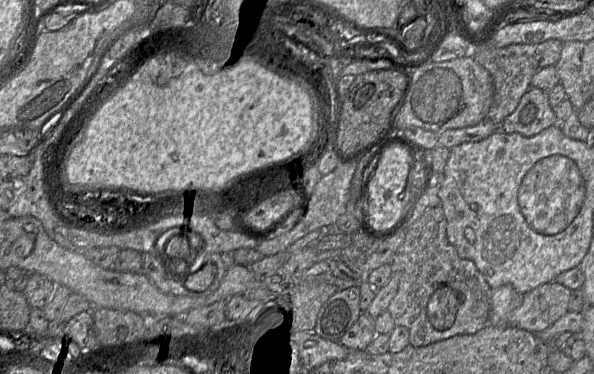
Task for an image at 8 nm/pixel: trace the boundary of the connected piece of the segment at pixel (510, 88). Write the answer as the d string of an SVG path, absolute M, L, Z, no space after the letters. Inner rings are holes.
M549 39L539 44L510 44L502 48L481 48L473 59L492 76L494 84L493 103L486 118L500 126L504 119L514 112L522 96L531 87L533 76L546 66L554 66L561 55L563 43Z

